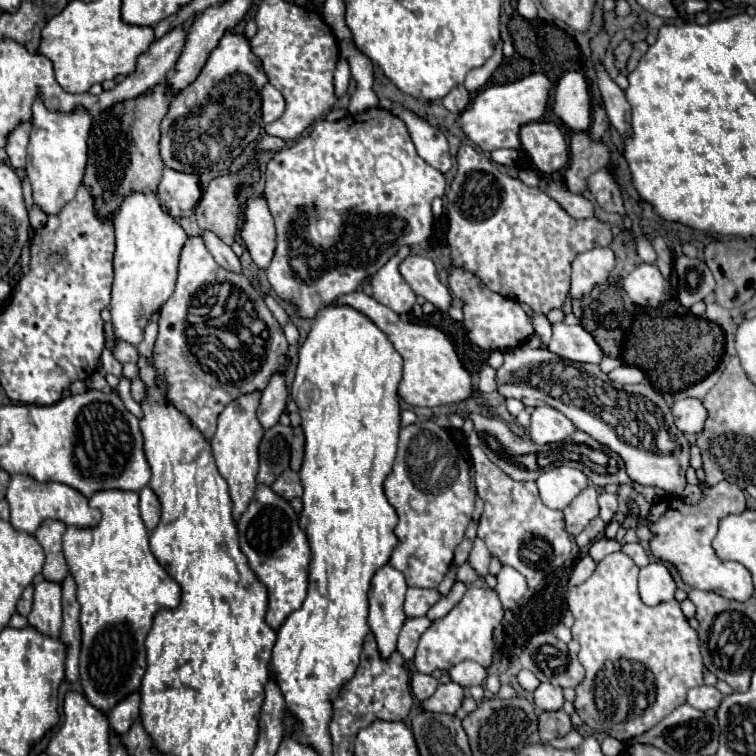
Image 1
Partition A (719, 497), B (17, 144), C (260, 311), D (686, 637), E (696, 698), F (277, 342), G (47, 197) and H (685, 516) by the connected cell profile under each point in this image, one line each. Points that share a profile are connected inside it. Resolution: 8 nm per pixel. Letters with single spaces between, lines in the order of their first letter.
A H
B
C F
D
E
G

